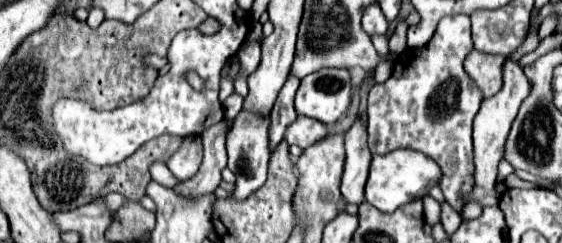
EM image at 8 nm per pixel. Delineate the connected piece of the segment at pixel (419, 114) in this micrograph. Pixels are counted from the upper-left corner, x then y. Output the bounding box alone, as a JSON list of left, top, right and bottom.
[368,17,484,213]

